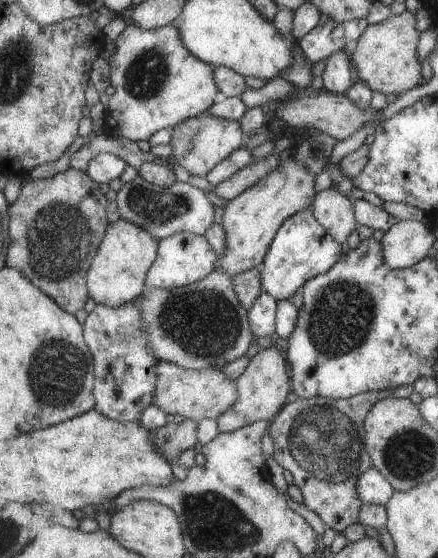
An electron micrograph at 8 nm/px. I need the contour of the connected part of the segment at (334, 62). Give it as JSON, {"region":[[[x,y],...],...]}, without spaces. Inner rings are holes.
{"region":[[[344,50],[334,51],[326,58],[326,66],[322,72],[323,90],[344,95],[353,86],[350,79],[350,64],[343,54]]]}

